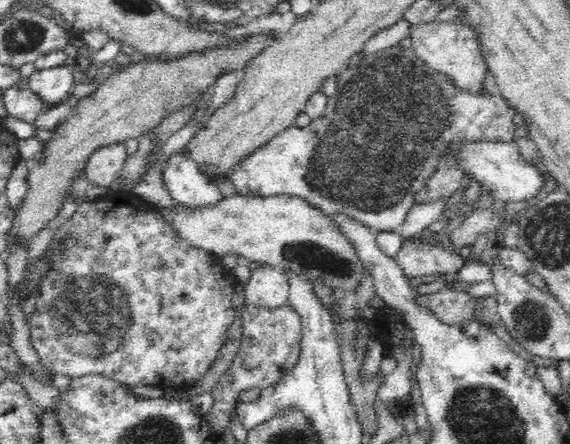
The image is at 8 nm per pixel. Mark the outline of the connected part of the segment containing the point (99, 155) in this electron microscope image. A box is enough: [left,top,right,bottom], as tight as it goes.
[83,143,128,188]

